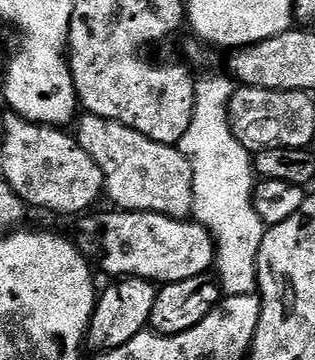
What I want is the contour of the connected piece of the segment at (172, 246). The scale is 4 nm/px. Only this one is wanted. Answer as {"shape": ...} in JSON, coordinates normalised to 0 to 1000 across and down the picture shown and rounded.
{"shape":[[[349,583],[327,600],[276,597],[260,622],[260,644],[286,664],[305,708],[324,719],[324,744],[349,772],[397,772],[429,767],[473,778],[492,794],[584,783],[584,772],[622,772],[657,764],[679,744],[679,664],[673,650],[641,622],[613,606],[562,611],[492,589],[406,589],[397,583]]]}

